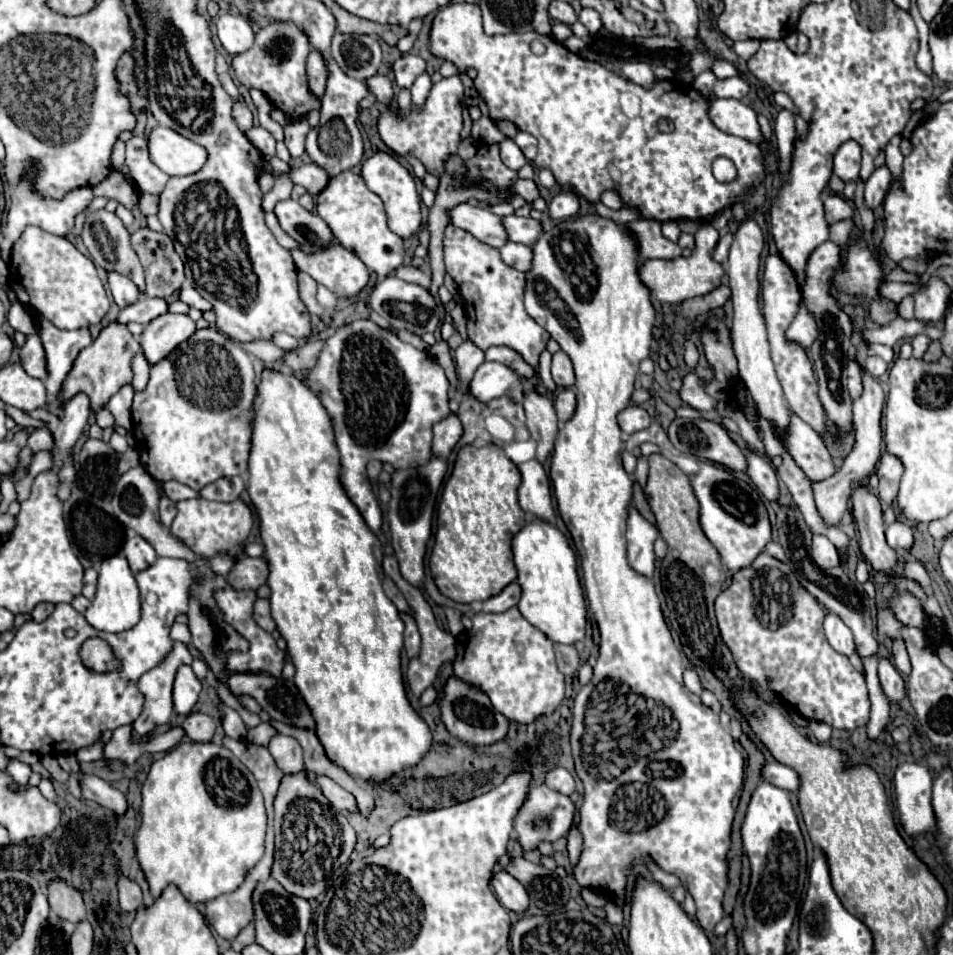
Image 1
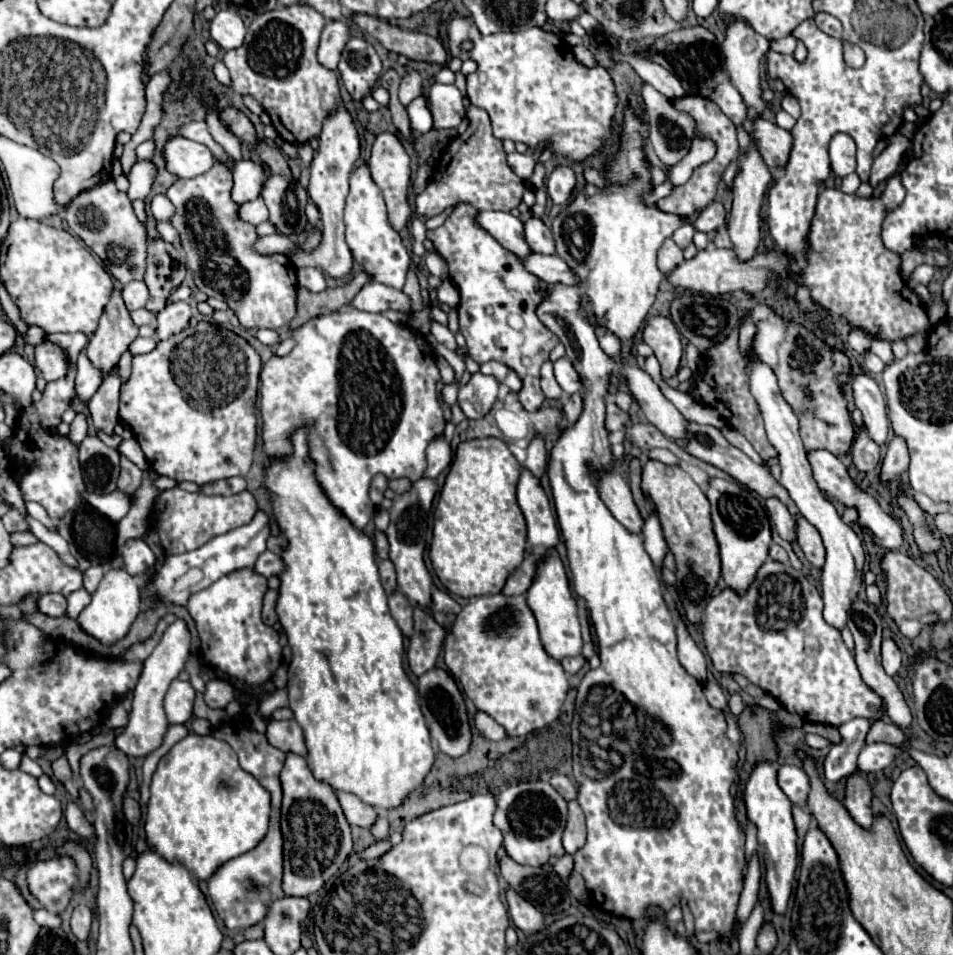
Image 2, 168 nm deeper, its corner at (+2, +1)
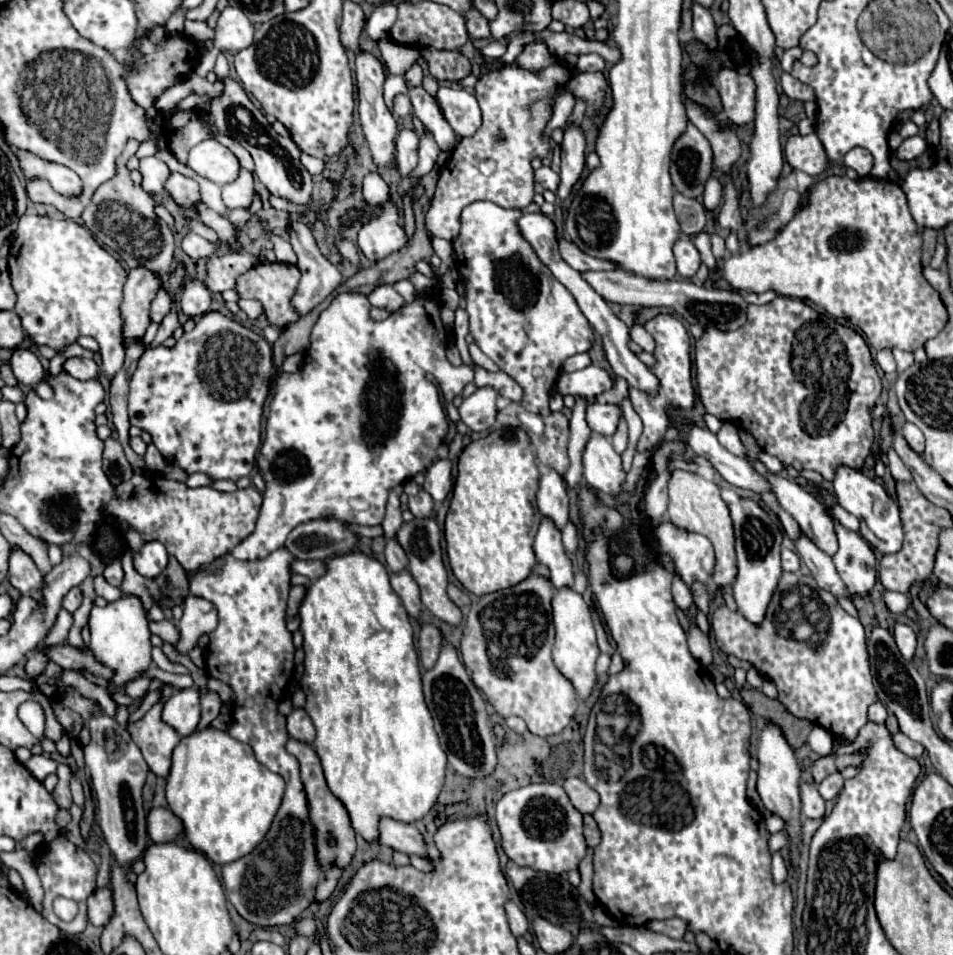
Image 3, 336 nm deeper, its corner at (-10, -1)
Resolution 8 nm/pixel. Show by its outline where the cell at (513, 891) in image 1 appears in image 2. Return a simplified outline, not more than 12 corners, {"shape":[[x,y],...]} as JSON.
{"shape":[[512,888],[508,912],[522,932],[540,932],[544,916]]}

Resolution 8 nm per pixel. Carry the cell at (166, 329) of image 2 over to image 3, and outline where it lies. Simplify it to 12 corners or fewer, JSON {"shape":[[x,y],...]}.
{"shape":[[200,280],[182,288],[180,310],[194,318],[210,312],[210,292]]}

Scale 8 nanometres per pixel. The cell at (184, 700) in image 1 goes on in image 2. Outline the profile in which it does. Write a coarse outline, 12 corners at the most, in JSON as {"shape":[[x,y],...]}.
{"shape":[[174,680],[164,696],[170,724],[192,718],[194,688]]}

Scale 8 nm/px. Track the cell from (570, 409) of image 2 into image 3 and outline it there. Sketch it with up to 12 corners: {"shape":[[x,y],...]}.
{"shape":[[592,402],[586,422],[592,432],[612,436],[622,418],[616,404]]}

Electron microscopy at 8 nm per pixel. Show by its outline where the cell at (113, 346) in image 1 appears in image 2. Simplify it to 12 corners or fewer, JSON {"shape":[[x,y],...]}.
{"shape":[[114,288],[86,354],[106,376],[138,326]]}

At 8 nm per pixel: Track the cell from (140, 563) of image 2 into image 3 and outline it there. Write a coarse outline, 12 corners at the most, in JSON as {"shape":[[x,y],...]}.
{"shape":[[144,542],[134,554],[134,568],[156,578],[168,564],[160,542]]}

